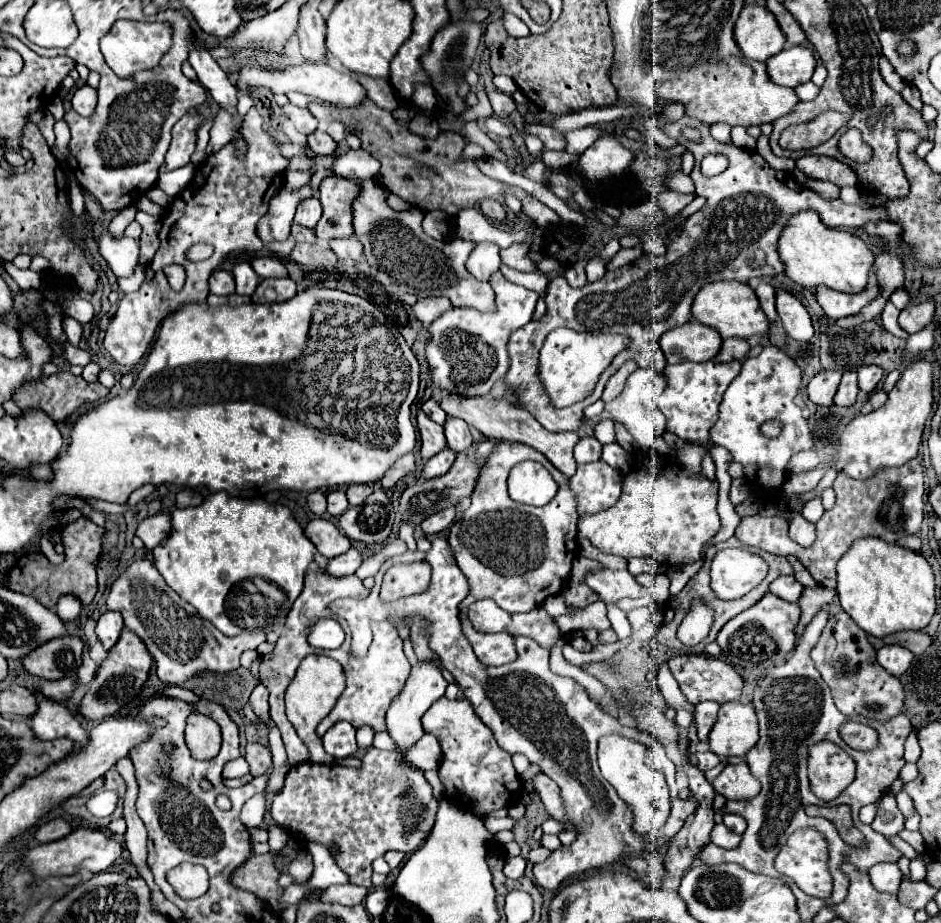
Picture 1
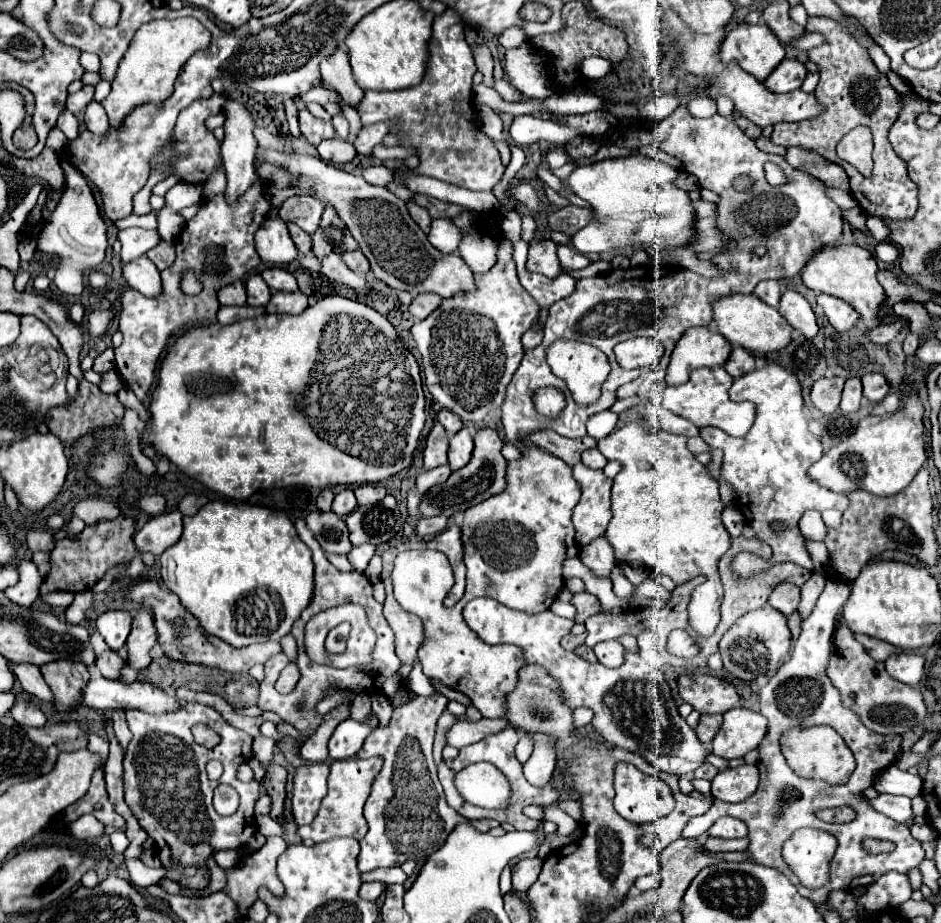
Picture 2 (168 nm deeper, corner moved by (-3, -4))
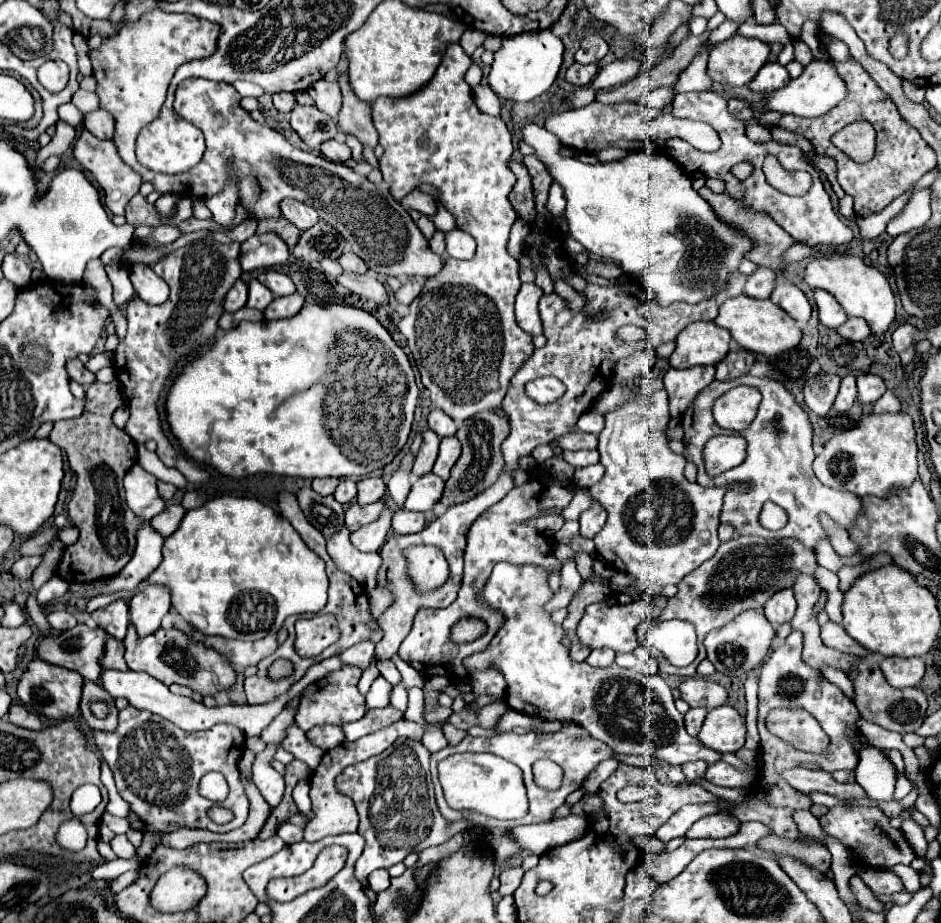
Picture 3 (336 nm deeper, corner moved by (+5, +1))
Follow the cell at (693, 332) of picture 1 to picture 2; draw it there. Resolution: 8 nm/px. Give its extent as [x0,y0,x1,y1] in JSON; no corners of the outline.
[667,327,731,385]

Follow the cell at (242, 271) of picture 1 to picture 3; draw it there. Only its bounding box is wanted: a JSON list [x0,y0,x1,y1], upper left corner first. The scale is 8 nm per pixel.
[247,280,273,310]

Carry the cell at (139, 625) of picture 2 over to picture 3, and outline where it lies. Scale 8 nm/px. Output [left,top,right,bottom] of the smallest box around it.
[129,586,171,638]

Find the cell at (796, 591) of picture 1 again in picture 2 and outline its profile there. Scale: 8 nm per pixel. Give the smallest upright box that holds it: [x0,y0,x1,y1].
[769,583,801,617]

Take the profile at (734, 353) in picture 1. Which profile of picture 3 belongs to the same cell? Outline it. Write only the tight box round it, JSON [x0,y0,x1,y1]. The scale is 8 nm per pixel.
[715,350,755,380]

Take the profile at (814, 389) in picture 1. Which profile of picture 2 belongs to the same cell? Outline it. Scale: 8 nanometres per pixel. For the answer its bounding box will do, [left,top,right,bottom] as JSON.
[811,377,845,413]

